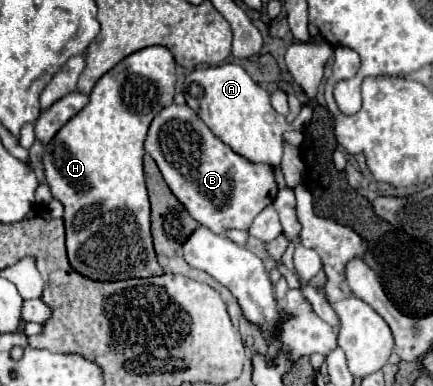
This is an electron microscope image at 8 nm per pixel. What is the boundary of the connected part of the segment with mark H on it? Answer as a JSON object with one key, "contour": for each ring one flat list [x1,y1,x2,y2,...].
{"contour":[[148,46,118,62,94,86,90,102,72,116,46,144,44,172,52,196,64,204,66,250,74,270,92,280,126,280,162,274,150,238,150,204,146,194,142,158,144,138,152,118,172,104,176,86,176,60,166,46]]}

